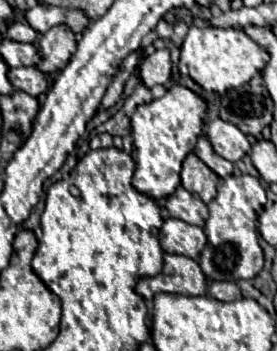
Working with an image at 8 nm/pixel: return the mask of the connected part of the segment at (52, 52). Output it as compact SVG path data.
M57 24L49 28L45 34L39 38L39 50L41 50L41 64L37 66L43 72L55 72L63 68L71 54L75 52L75 34L65 26Z

